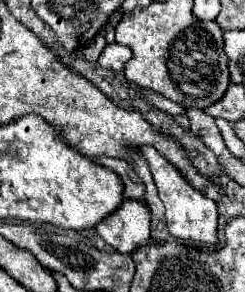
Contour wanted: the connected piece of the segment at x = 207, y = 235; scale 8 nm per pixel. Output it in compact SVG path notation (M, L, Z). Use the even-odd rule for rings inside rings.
M143 146L139 150L151 168L153 182L159 190L159 198L165 204L165 218L167 218L167 228L169 228L171 236L181 238L181 240L201 242L205 246L217 244L217 220L219 220L217 204L211 198L207 198L203 192L189 186L189 182L183 178L183 174L167 158L163 158L153 146Z

